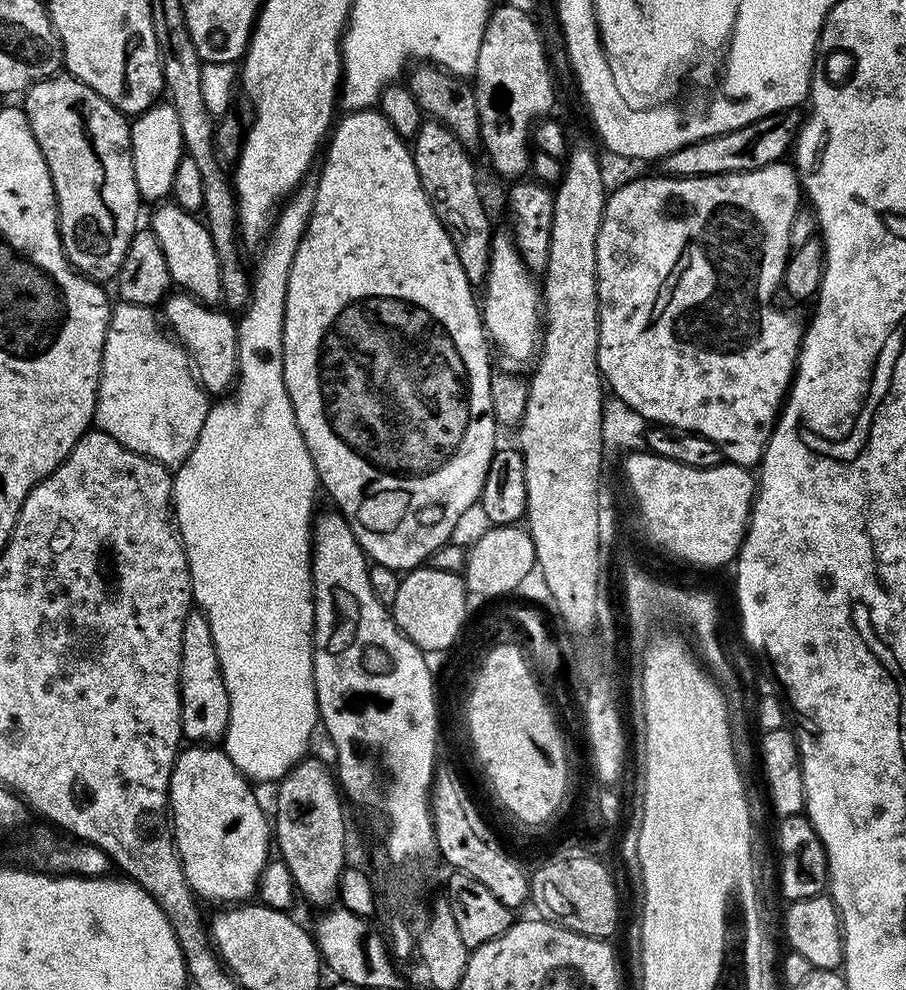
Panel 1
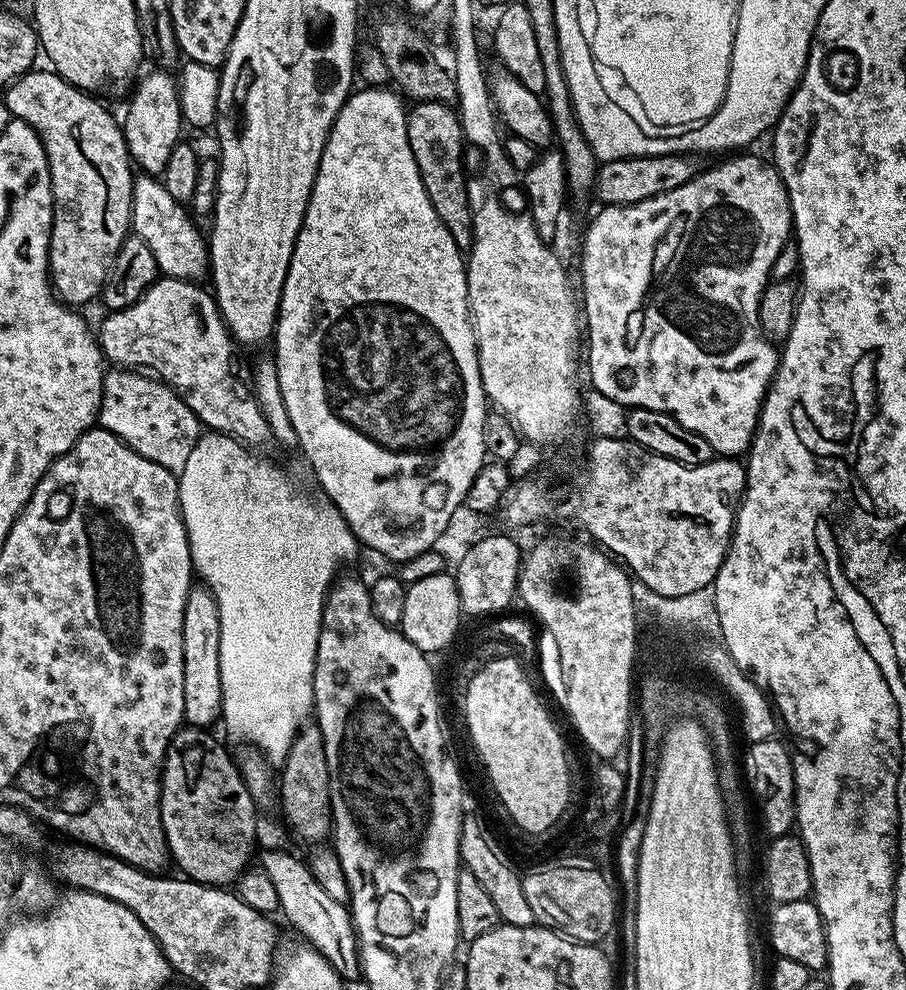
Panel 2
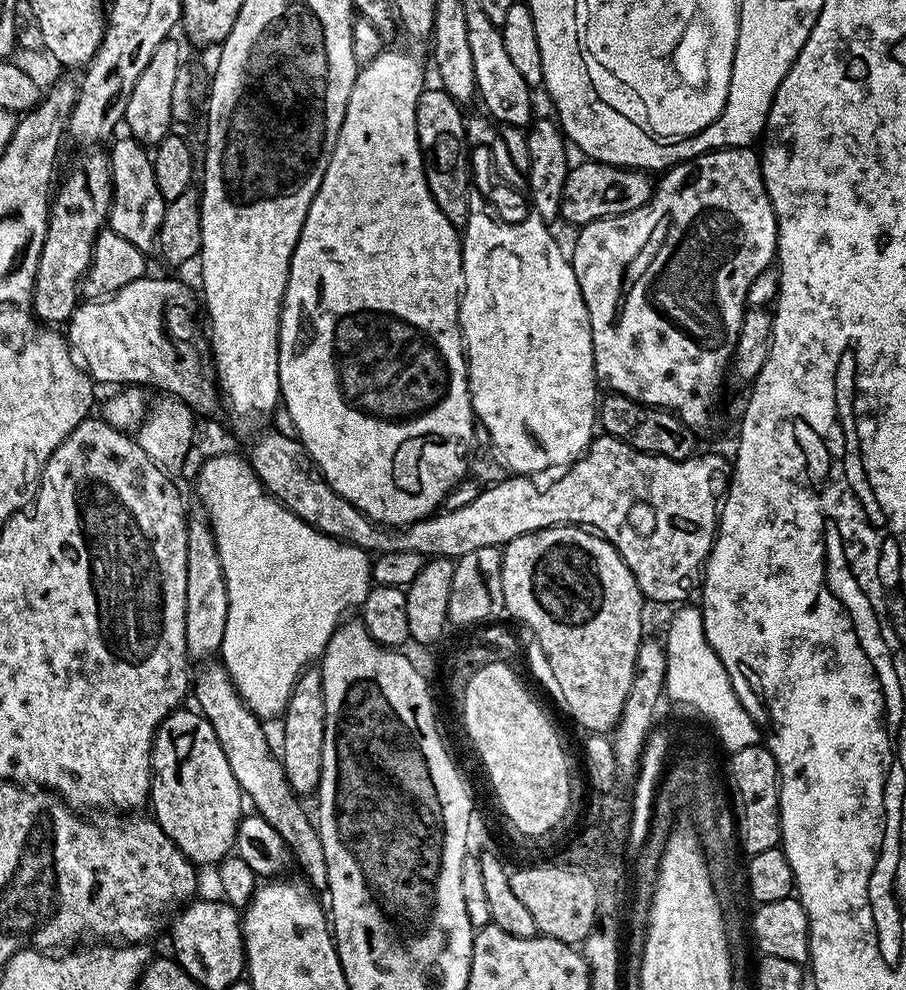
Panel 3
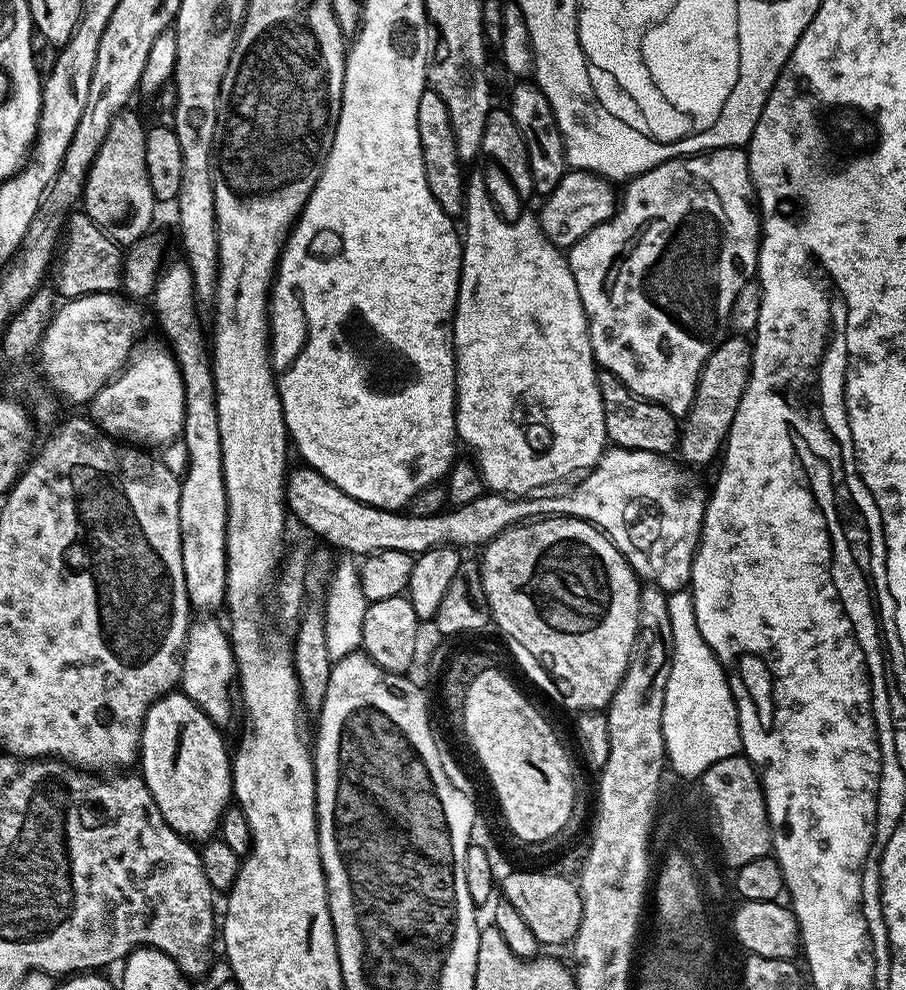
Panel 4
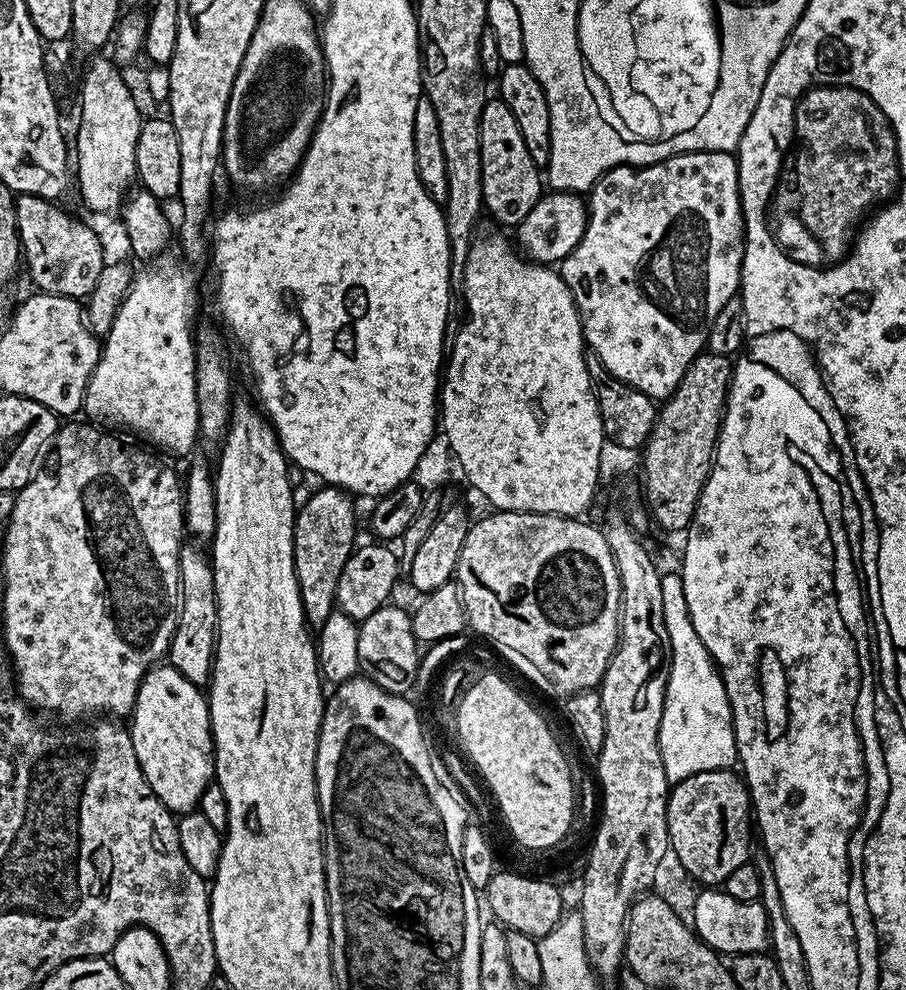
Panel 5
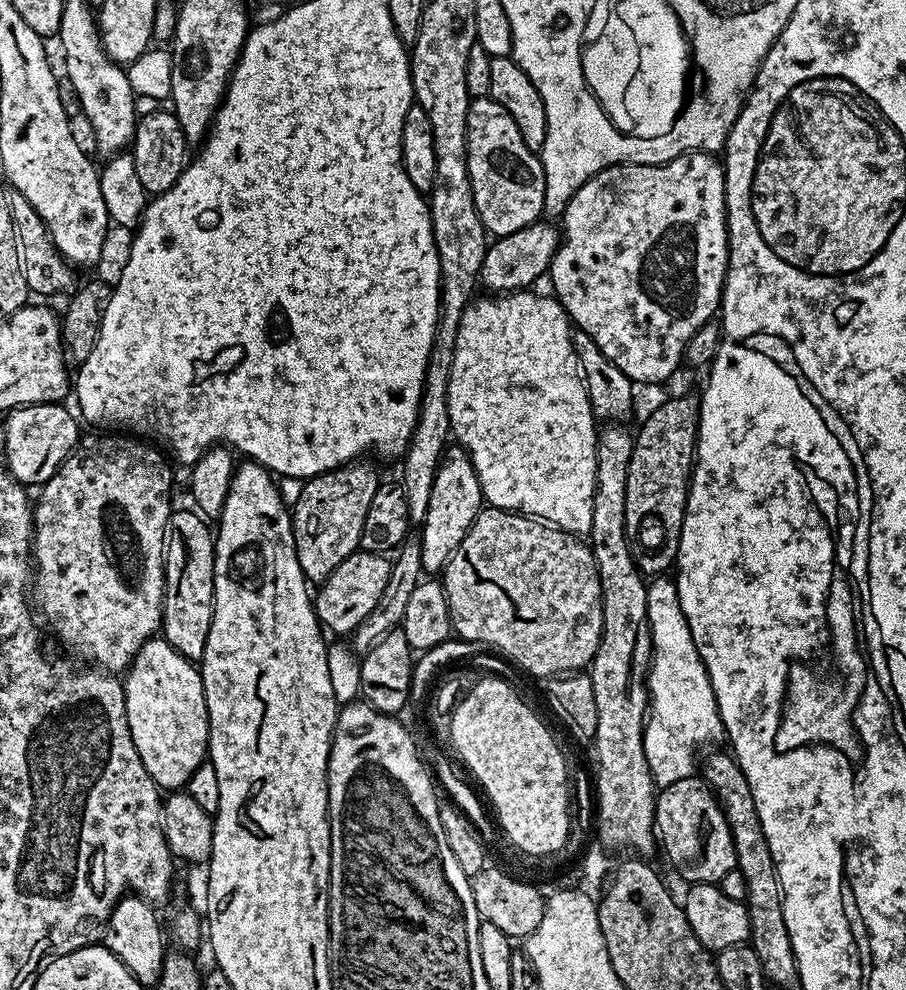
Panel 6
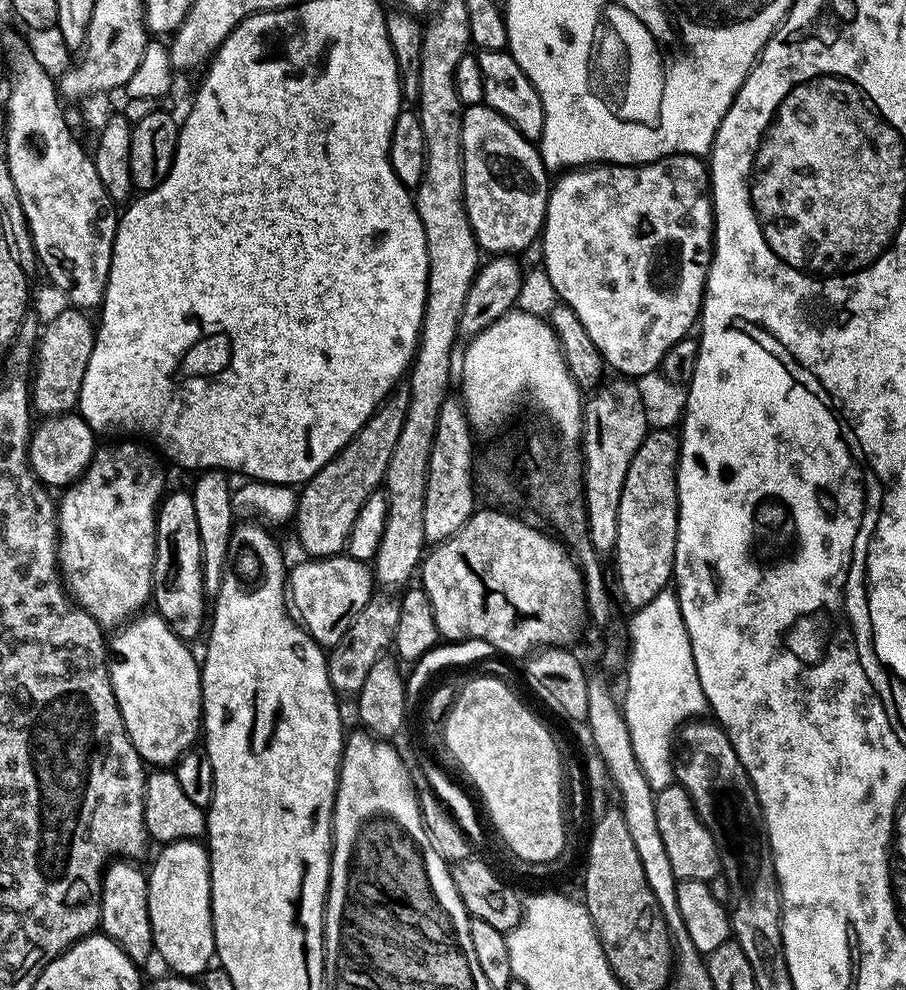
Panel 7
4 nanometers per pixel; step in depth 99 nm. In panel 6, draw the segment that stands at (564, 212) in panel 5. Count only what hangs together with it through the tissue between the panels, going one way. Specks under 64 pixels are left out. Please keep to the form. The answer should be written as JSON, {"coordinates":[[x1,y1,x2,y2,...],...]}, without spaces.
{"coordinates":[[541,218,535,224,526,226,522,230,514,230,514,234,495,237,489,243,486,250,486,258,482,262,480,271,480,284,483,285,489,293,507,294,528,290,533,287,532,284,540,275,547,273,552,267,554,254,560,248,562,232,559,227,556,228,547,219]]}

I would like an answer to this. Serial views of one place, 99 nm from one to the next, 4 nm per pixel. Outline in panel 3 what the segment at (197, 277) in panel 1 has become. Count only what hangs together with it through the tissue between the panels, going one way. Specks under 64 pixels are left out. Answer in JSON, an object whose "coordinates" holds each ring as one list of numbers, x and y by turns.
{"coordinates":[[131,138,113,139,108,152,108,175,110,177,110,203,107,227,114,234,122,234,126,242,134,242,144,253,153,251,157,232,162,226,166,201,158,194,154,182,154,166,149,149]]}

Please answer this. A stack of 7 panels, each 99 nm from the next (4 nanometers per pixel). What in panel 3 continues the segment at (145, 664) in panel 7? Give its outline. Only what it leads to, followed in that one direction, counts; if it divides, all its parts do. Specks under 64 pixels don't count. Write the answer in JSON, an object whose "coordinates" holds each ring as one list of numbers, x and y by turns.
{"coordinates":[[199,711,171,712,160,723,156,737,152,743,152,795,150,808,153,808,154,819,160,829,168,835,182,850,187,860,197,866,203,864,219,865,225,856,233,851,236,842,236,831,240,825,242,809,246,804,234,774,230,771,230,762,226,762,226,754,222,754,222,746,214,734,214,726]]}

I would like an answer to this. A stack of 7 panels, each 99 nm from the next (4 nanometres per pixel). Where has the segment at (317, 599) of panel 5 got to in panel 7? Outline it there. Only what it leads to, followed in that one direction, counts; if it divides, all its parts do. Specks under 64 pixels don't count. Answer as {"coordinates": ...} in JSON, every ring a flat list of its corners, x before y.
{"coordinates":[[407,387,393,388,358,434,354,434,344,449,299,489,294,525,296,536,309,557,338,556,347,549,350,529,354,526,354,518,358,518,358,510,362,510,362,502,384,483,386,466,390,466,390,454,398,442,398,434,402,434,409,406]]}

